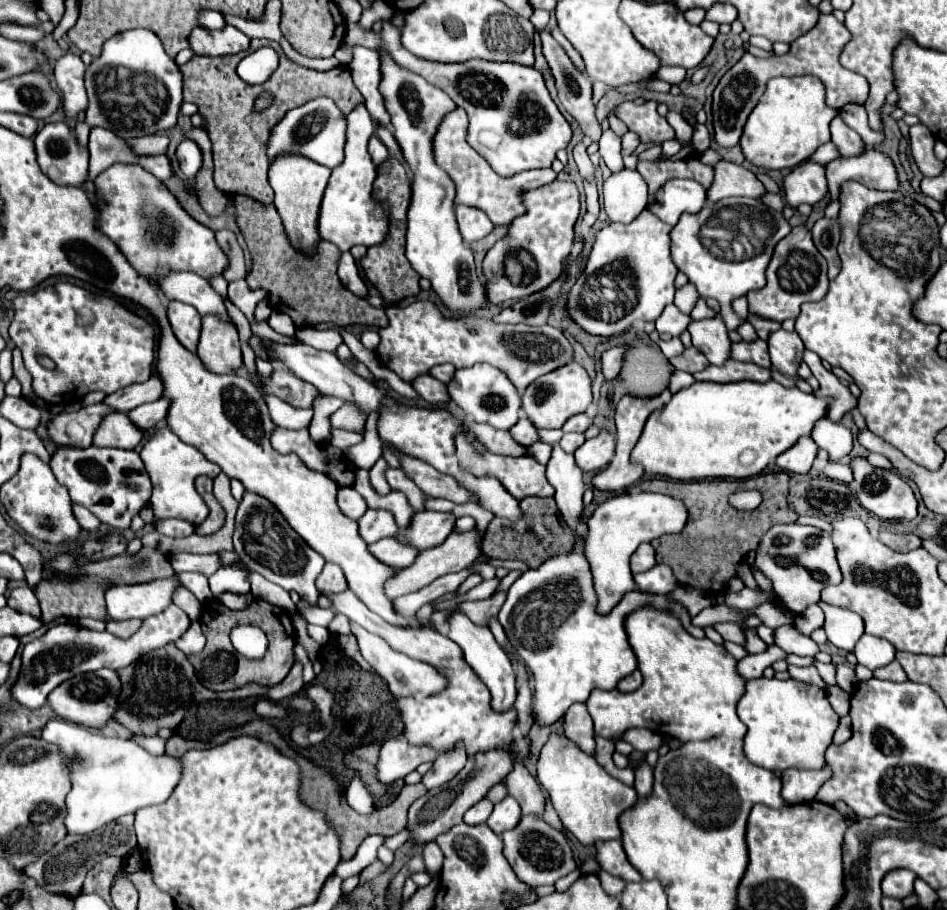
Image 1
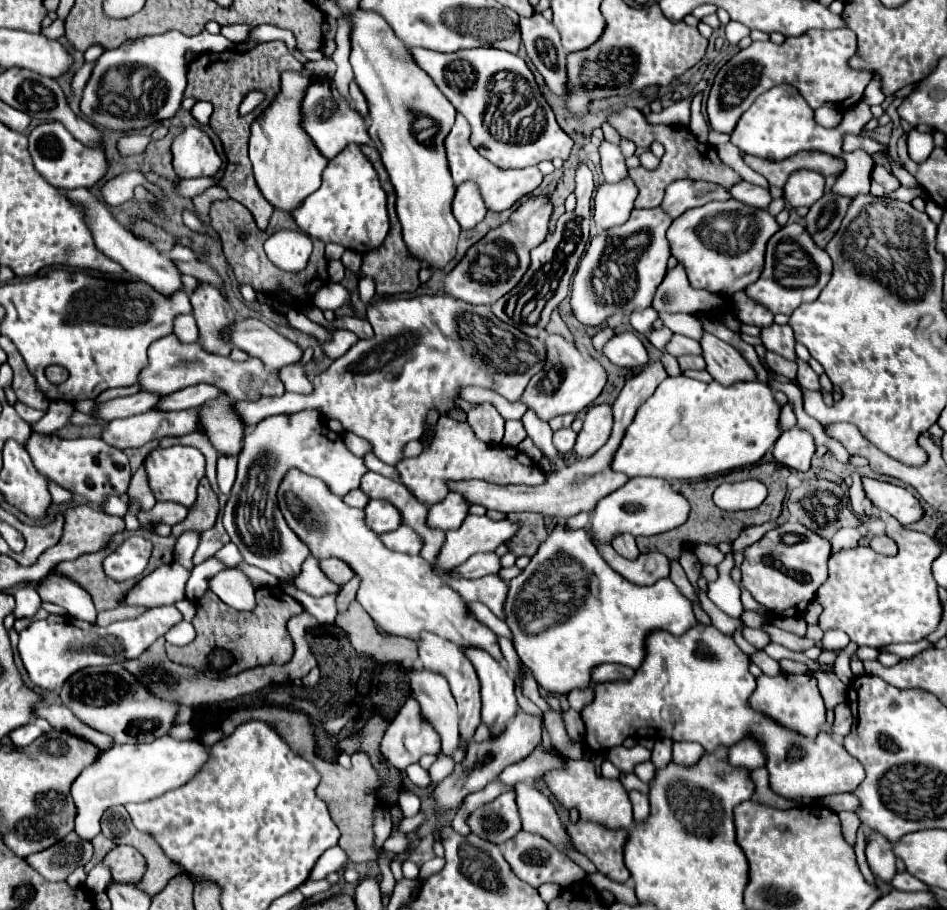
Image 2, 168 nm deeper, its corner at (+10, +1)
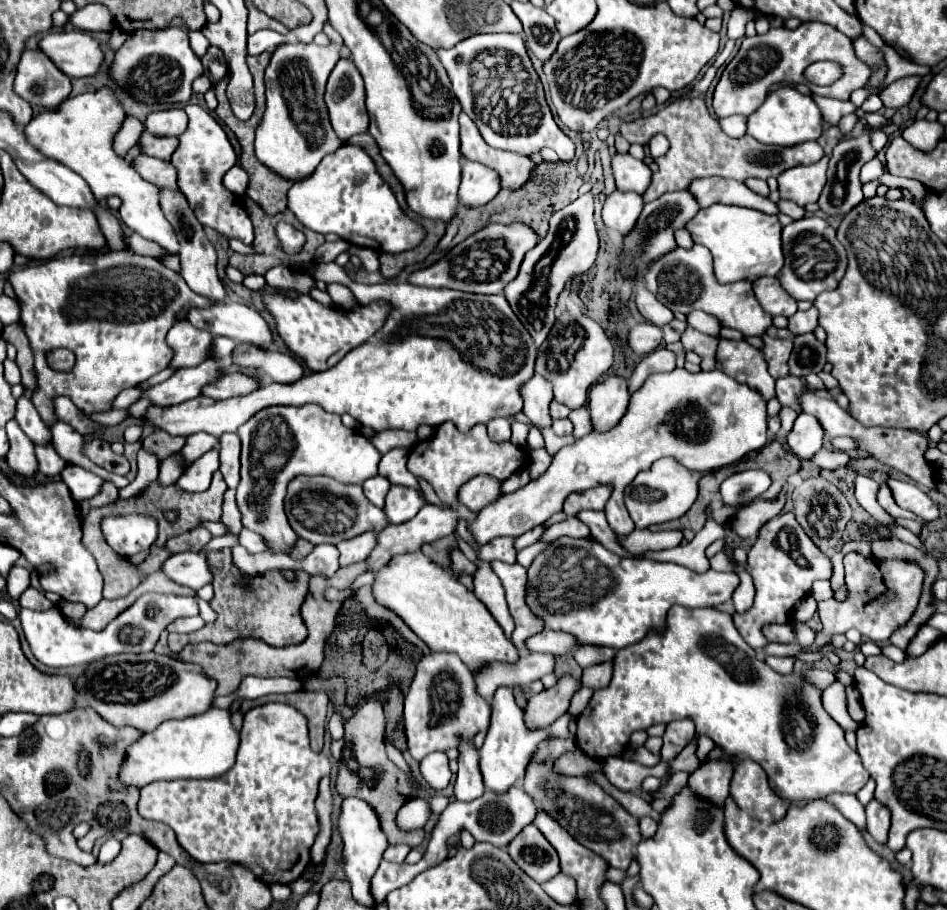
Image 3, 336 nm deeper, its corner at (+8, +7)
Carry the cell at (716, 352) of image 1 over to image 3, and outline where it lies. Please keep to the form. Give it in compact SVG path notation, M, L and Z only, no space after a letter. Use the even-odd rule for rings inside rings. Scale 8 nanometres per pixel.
M722 339L718 343L718 359L722 363L722 371L732 379L752 385L754 391L760 391L764 401L776 397L774 383L776 379L768 373L762 351L748 345L746 341L728 341Z

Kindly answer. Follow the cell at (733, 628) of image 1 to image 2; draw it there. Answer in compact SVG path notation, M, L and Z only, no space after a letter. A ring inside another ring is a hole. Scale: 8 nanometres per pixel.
M744 627L744 629L742 629L742 637L744 637L748 643L752 643L754 647L758 647L758 649L762 649L764 645L770 643L768 635L766 635L762 629L750 629L750 627Z

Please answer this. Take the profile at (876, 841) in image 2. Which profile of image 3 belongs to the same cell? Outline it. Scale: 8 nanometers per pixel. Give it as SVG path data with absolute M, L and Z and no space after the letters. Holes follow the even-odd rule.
M872 797L872 801L866 805L866 819L868 819L870 835L878 843L886 843L886 835L888 835L888 829L890 829L890 811L888 811L888 807Z

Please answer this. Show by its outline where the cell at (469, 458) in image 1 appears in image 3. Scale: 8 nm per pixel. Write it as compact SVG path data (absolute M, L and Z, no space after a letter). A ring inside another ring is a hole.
M452 423L438 427L434 437L418 441L408 455L408 469L416 477L424 477L440 497L444 505L458 501L458 489L470 481L474 475L494 475L500 481L506 481L510 473L522 469L528 463L528 455L522 447L514 443L494 443L486 435L486 425L474 425L468 433L460 433Z

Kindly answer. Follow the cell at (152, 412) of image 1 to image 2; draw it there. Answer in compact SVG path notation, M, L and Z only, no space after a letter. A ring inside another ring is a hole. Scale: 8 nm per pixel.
M206 383L192 385L190 389L180 389L176 393L162 395L162 405L158 405L158 409L194 409L214 399L218 393L220 389L214 385L206 385Z

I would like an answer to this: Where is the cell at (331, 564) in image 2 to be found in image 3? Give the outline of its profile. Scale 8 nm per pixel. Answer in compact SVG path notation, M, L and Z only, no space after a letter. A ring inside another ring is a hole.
M366 531L364 535L356 535L356 539L340 541L336 547L340 551L340 565L342 567L364 561L370 555L370 551L376 547L376 533Z

